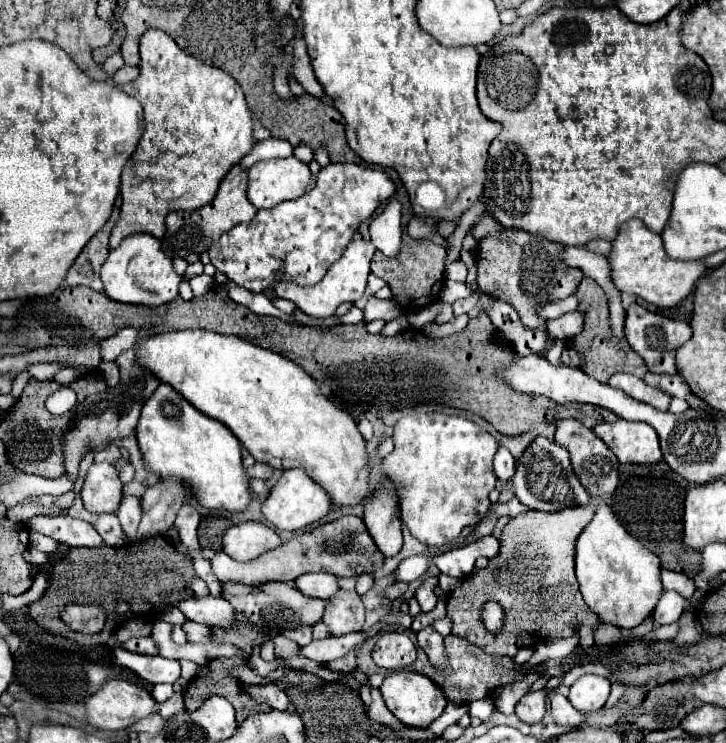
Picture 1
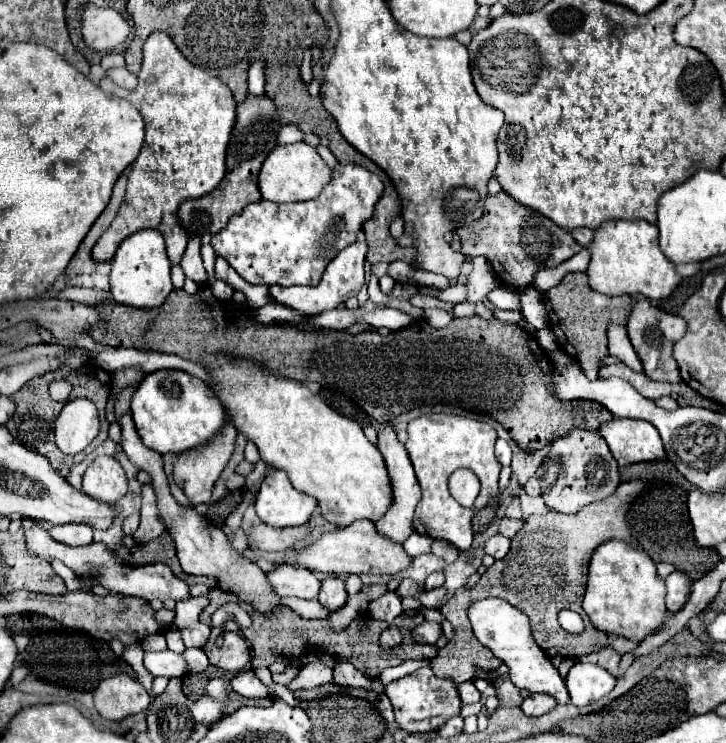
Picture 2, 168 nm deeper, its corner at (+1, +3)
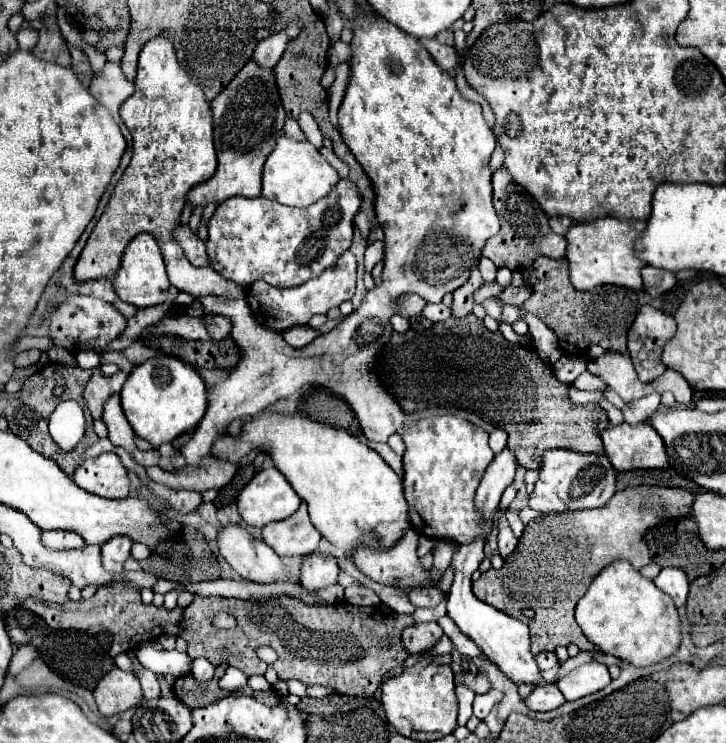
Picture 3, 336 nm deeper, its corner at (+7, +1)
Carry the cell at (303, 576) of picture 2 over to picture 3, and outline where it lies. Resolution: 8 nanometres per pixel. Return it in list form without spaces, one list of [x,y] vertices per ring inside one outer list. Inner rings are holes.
[[[228,524],[218,532],[218,550],[222,554],[222,558],[244,578],[244,580],[252,580],[258,584],[270,584],[270,582],[288,582],[290,578],[290,570],[280,562],[280,558],[276,556],[276,552],[264,544],[262,540],[256,540],[246,528],[240,528],[238,524]]]

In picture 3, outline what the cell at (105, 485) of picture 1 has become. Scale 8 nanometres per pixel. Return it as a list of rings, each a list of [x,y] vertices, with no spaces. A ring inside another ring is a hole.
[[[104,452],[96,458],[84,460],[76,468],[72,478],[80,488],[84,488],[86,492],[92,492],[96,496],[126,498],[130,494],[128,470],[122,466],[122,462],[116,454]]]

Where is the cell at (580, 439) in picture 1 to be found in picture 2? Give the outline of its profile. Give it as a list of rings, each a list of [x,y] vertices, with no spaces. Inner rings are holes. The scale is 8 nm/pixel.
[[[570,430],[566,436],[560,436],[558,440],[552,442],[552,448],[548,454],[552,458],[560,460],[560,464],[562,464],[562,470],[558,474],[554,488],[546,490],[542,494],[546,506],[552,510],[578,512],[582,506],[614,494],[616,486],[620,484],[618,464],[616,464],[614,456],[610,454],[604,438],[598,432]]]

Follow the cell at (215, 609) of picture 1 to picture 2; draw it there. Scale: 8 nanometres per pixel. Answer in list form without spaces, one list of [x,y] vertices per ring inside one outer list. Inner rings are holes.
[[[24,518],[22,520],[22,530],[26,534],[26,542],[28,542],[28,550],[44,560],[62,560],[74,574],[80,574],[80,576],[98,576],[94,582],[102,584],[104,588],[108,588],[110,592],[118,592],[118,594],[124,594],[124,596],[136,596],[136,598],[144,598],[144,600],[174,600],[174,602],[180,602],[180,600],[188,600],[192,598],[190,596],[190,590],[186,588],[186,584],[182,580],[178,580],[172,570],[166,566],[166,564],[148,564],[148,566],[142,566],[142,568],[128,568],[128,566],[122,566],[114,554],[110,554],[110,550],[100,544],[100,542],[92,542],[90,546],[78,546],[78,548],[72,548],[72,546],[66,546],[66,544],[60,544],[56,540],[50,538],[50,534],[46,530],[42,530],[40,526],[34,524],[34,520],[30,518]]]

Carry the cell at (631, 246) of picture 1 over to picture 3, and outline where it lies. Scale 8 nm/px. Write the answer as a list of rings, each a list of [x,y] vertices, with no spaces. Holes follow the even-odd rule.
[[[602,216],[592,222],[572,224],[566,232],[566,260],[572,286],[576,286],[576,290],[590,290],[598,284],[642,288],[640,268],[646,264],[634,254],[634,240],[644,228],[644,220],[620,220],[616,216]]]

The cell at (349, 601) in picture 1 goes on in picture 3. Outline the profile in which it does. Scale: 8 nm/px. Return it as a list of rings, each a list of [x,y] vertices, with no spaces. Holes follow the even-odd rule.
[[[328,552],[306,554],[300,568],[300,582],[310,590],[320,590],[324,586],[338,582],[338,562]]]

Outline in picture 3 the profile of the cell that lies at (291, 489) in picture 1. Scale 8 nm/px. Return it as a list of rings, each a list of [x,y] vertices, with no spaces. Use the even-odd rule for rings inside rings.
[[[260,470],[238,494],[238,514],[248,526],[262,528],[268,522],[284,520],[296,512],[300,498],[290,482],[276,470]]]

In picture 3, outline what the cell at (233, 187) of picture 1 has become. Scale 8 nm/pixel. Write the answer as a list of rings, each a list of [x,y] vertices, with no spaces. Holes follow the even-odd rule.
[[[254,60],[246,62],[244,68],[232,82],[210,102],[214,118],[214,146],[218,154],[218,168],[214,176],[194,186],[186,200],[192,206],[208,204],[212,200],[228,200],[232,196],[254,198],[262,190],[262,166],[274,148],[276,136],[284,128],[284,106],[276,88],[276,80],[270,68],[260,68]]]

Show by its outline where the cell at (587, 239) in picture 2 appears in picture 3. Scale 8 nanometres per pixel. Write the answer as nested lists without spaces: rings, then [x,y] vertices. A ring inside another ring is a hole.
[[[552,216],[552,218],[550,218],[550,228],[552,228],[556,234],[562,234],[562,236],[564,236],[570,226],[572,226],[572,220],[566,218],[566,216]]]

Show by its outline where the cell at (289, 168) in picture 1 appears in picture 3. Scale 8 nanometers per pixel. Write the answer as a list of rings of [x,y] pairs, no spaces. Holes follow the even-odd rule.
[[[280,134],[276,138],[272,154],[264,164],[262,196],[286,206],[304,208],[328,196],[330,190],[338,184],[338,180],[340,180],[338,172],[324,160],[324,156],[308,140],[294,140],[286,134]]]

